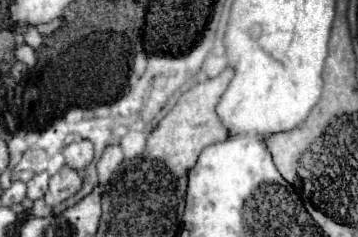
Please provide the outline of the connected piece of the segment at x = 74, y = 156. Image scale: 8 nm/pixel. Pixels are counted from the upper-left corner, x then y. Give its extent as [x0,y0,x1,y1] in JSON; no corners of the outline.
[62,139,94,171]

